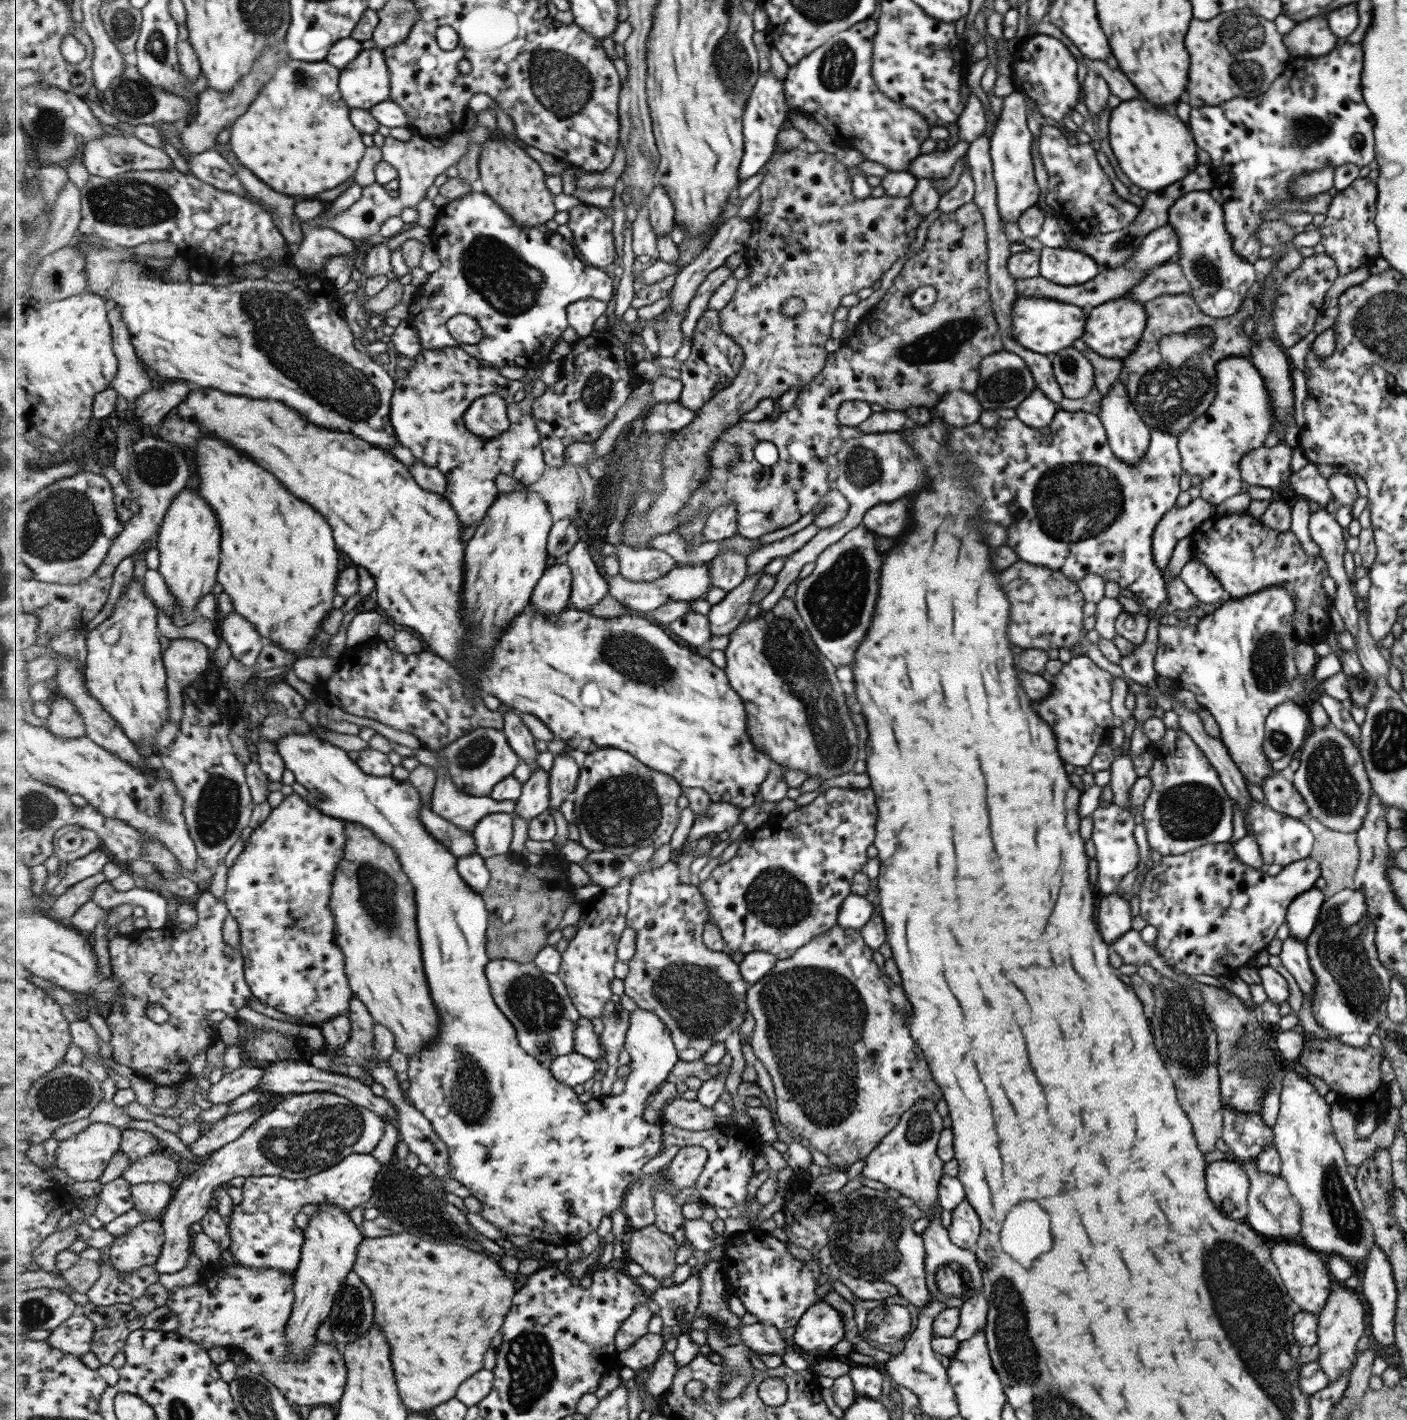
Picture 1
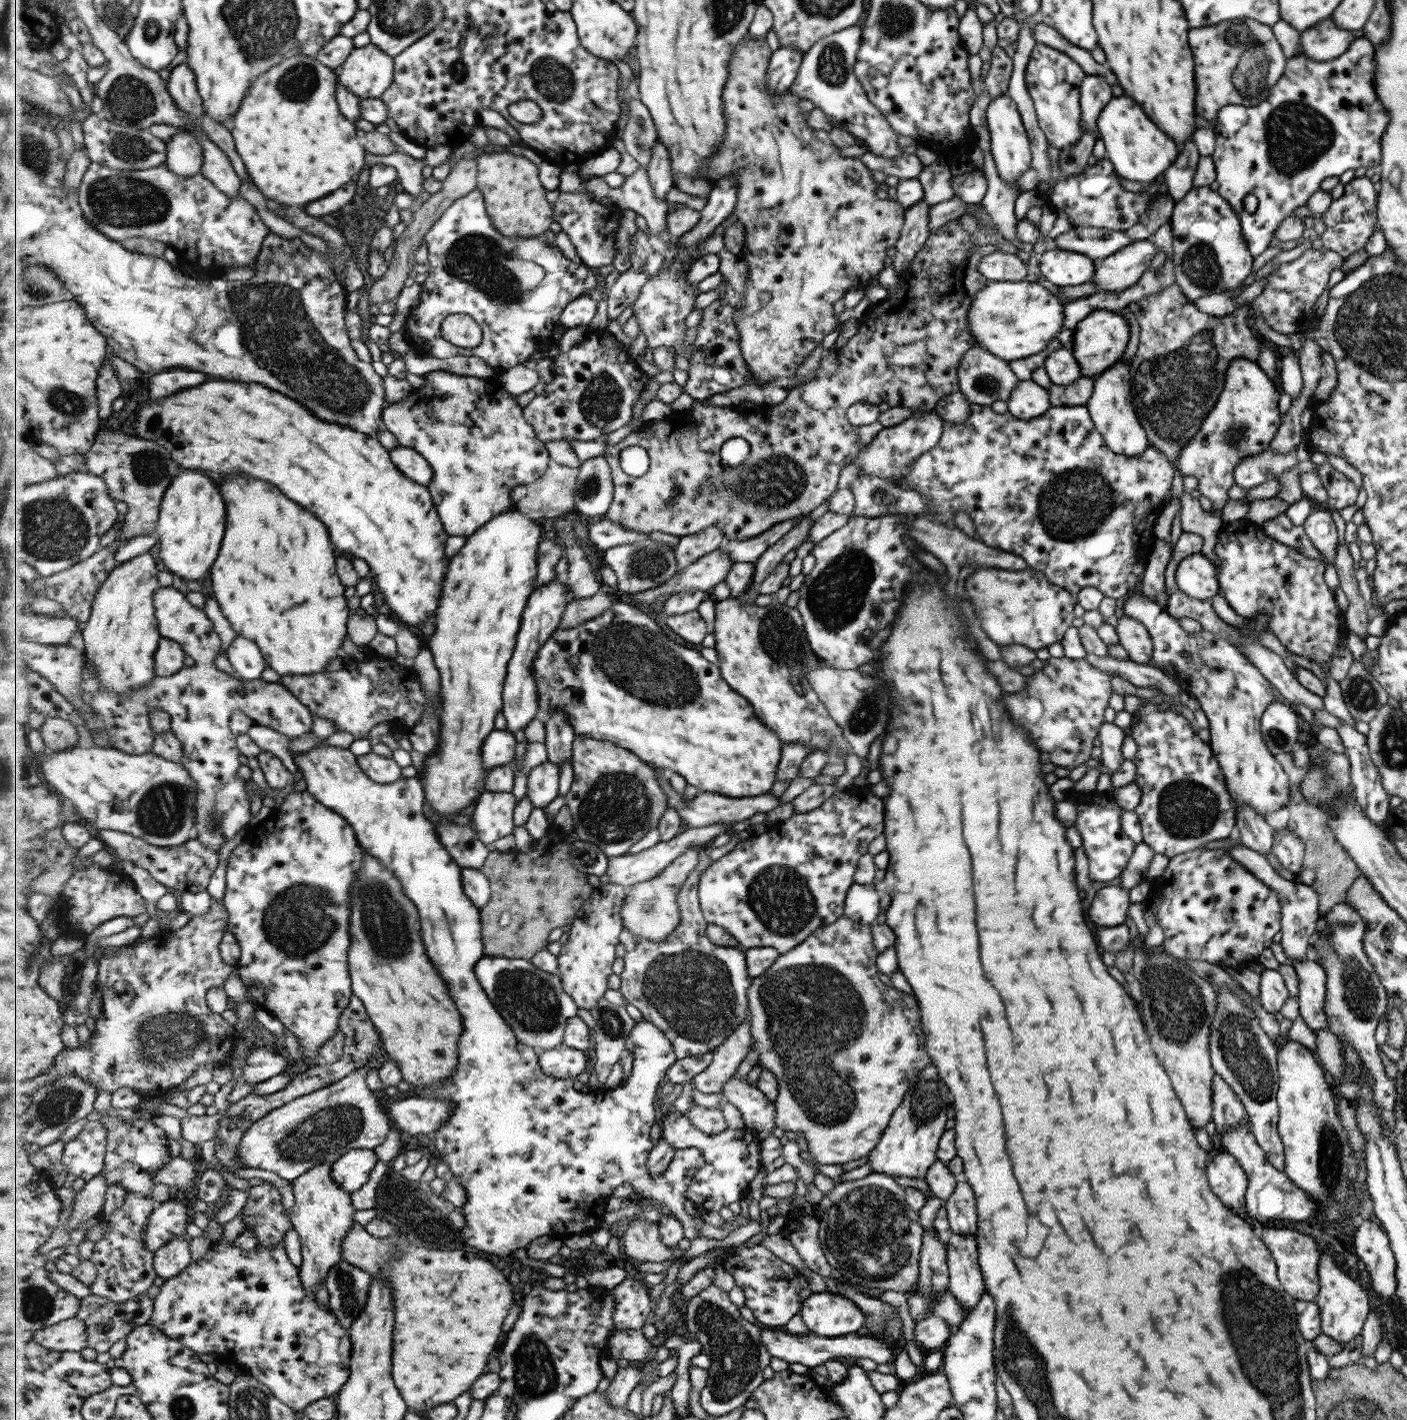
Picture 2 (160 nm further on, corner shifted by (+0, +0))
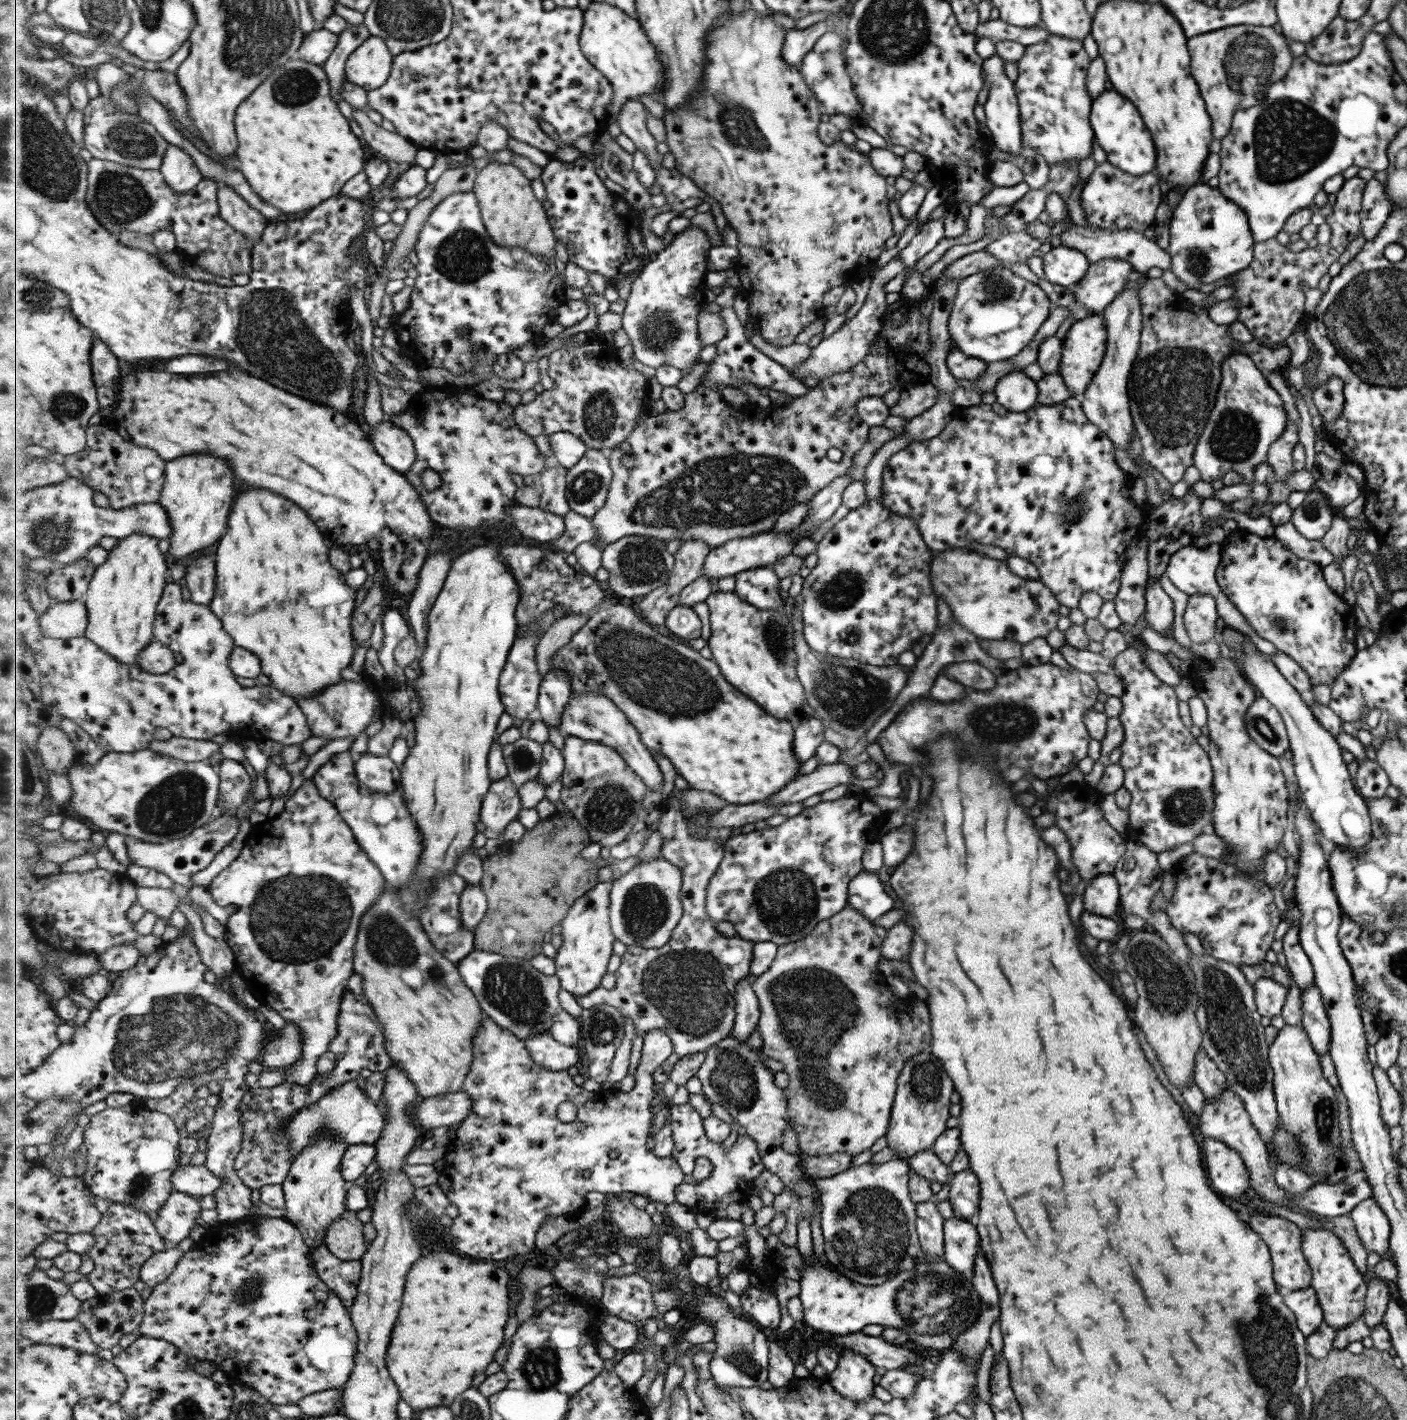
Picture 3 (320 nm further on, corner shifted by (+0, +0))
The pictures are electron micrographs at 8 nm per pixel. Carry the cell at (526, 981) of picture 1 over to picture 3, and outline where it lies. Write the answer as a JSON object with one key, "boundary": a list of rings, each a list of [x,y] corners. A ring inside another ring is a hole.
{"boundary":[[[483,949],[471,951],[458,964],[461,976],[480,1000],[481,1008],[503,1028],[514,1032],[521,1039],[553,1028],[553,1015],[561,1011],[559,990],[560,977],[547,976],[537,970],[529,959],[508,957]]]}

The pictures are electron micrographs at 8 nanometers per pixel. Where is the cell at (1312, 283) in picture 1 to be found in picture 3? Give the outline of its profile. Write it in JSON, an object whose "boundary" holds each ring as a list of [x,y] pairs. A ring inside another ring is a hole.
{"boundary":[[[1275,238],[1254,243],[1251,263],[1245,270],[1226,276],[1233,287],[1237,301],[1237,317],[1251,333],[1253,340],[1265,346],[1280,345],[1291,331],[1306,318],[1303,310],[1304,291],[1317,288],[1319,278],[1328,272],[1330,264],[1337,262],[1342,252],[1329,245],[1317,244],[1301,252],[1290,252]]]}

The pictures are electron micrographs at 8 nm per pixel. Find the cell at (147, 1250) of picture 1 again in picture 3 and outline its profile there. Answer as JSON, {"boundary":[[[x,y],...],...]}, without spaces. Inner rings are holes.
{"boundary":[[[174,1191],[169,1201],[157,1216],[155,1216],[155,1227],[161,1238],[167,1241],[169,1246],[175,1246],[181,1240],[189,1237],[189,1232],[201,1223],[201,1200]]]}

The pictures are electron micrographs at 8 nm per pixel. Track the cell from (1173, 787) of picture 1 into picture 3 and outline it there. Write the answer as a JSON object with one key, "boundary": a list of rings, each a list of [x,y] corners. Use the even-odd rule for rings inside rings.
{"boundary":[[[1130,638],[1126,649],[1119,652],[1112,658],[1112,673],[1121,681],[1122,693],[1119,697],[1121,701],[1121,714],[1119,722],[1123,728],[1123,741],[1119,744],[1121,756],[1119,757],[1119,767],[1123,769],[1123,783],[1130,794],[1130,801],[1126,811],[1128,812],[1128,824],[1133,830],[1139,832],[1138,843],[1144,845],[1151,852],[1156,852],[1157,856],[1164,850],[1176,848],[1193,838],[1197,834],[1210,832],[1210,810],[1213,808],[1212,791],[1212,769],[1206,752],[1201,749],[1183,722],[1181,722],[1177,697],[1173,693],[1173,687],[1163,684],[1154,672],[1142,659],[1142,652],[1146,648],[1142,639]]]}

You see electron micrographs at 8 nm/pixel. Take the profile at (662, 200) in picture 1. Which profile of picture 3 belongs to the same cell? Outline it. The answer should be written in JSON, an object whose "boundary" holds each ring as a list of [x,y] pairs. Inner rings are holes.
{"boundary":[[[629,101],[618,115],[618,122],[622,133],[625,134],[635,145],[652,160],[656,166],[663,160],[662,155],[657,152],[657,140],[651,136],[647,128],[647,114],[645,106],[640,101]]]}

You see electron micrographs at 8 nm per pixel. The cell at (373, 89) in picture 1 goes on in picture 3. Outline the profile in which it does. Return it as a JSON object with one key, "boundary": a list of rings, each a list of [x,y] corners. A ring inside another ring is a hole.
{"boundary":[[[371,35],[349,57],[345,75],[367,91],[381,88],[392,74],[395,58],[384,38]]]}

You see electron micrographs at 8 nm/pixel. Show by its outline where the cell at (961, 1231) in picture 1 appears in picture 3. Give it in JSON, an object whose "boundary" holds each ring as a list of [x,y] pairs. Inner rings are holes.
{"boundary":[[[969,1169],[956,1172],[950,1180],[947,1202],[953,1211],[953,1217],[975,1227],[979,1201],[979,1182],[977,1175]]]}

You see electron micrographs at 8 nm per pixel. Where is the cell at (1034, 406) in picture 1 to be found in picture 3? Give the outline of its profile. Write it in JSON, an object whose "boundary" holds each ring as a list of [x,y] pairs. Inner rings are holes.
{"boundary":[[[1009,372],[1000,377],[994,384],[993,394],[995,403],[1011,412],[1021,412],[1037,405],[1035,382],[1022,372]]]}

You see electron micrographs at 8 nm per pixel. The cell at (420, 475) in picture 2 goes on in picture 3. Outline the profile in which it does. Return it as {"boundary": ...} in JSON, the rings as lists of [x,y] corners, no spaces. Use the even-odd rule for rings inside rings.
{"boundary":[[[385,420],[369,430],[373,446],[391,468],[406,473],[417,462],[414,438],[404,428]]]}

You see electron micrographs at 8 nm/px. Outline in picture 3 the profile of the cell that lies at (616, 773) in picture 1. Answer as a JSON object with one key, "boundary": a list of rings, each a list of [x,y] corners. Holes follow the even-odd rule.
{"boundary":[[[579,737],[565,738],[565,772],[561,805],[566,806],[581,821],[591,834],[593,842],[602,844],[609,850],[627,842],[636,822],[641,819],[642,803],[648,794],[648,786],[617,750]]]}

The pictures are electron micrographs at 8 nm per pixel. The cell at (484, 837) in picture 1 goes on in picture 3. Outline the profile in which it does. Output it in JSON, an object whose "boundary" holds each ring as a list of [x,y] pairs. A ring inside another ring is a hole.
{"boundary":[[[509,777],[503,778],[494,782],[486,795],[481,821],[493,835],[501,835],[513,820],[518,820],[523,807],[520,788]]]}

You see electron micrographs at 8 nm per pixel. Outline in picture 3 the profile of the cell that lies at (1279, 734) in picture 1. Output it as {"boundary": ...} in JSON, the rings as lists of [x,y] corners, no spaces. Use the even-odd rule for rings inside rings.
{"boundary":[[[1255,697],[1243,715],[1243,729],[1261,751],[1273,757],[1289,749],[1283,720],[1274,706],[1263,697]]]}

